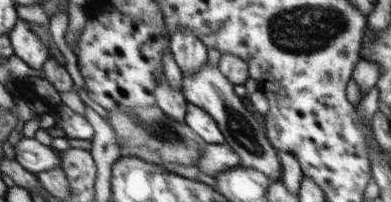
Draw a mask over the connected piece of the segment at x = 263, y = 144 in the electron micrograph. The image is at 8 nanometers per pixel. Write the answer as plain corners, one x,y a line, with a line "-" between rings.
206,62
190,76
183,76
182,83
184,84
182,94
186,103
199,106
215,119
219,130
224,134
225,143
237,152
240,158
239,165
258,170
278,182
283,168
277,157
276,148
266,137
266,126
258,122
255,116
247,110
242,98
235,94
234,84
220,71
218,66
213,67

